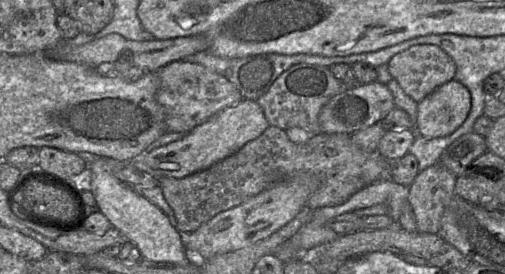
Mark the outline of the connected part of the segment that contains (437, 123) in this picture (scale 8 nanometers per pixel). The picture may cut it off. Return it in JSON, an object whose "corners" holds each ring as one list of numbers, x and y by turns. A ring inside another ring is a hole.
{"corners":[[453,79,418,103,415,132,430,139,448,136,465,122,470,110,470,92]]}

